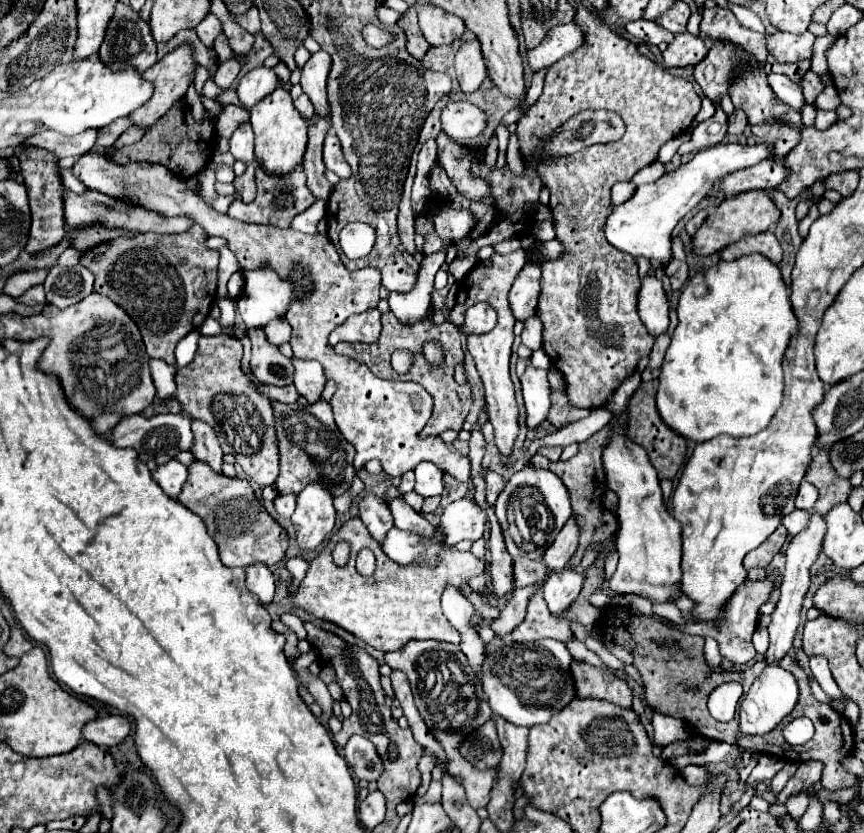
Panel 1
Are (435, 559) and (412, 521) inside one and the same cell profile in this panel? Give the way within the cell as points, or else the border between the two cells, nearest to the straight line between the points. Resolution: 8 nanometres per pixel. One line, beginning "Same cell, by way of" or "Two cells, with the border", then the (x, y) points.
Two cells, with the border (394, 526), (397, 529), (404, 530), (406, 532), (415, 532), (417, 535), (424, 536), (426, 538), (429, 538), (434, 534), (434, 527)

